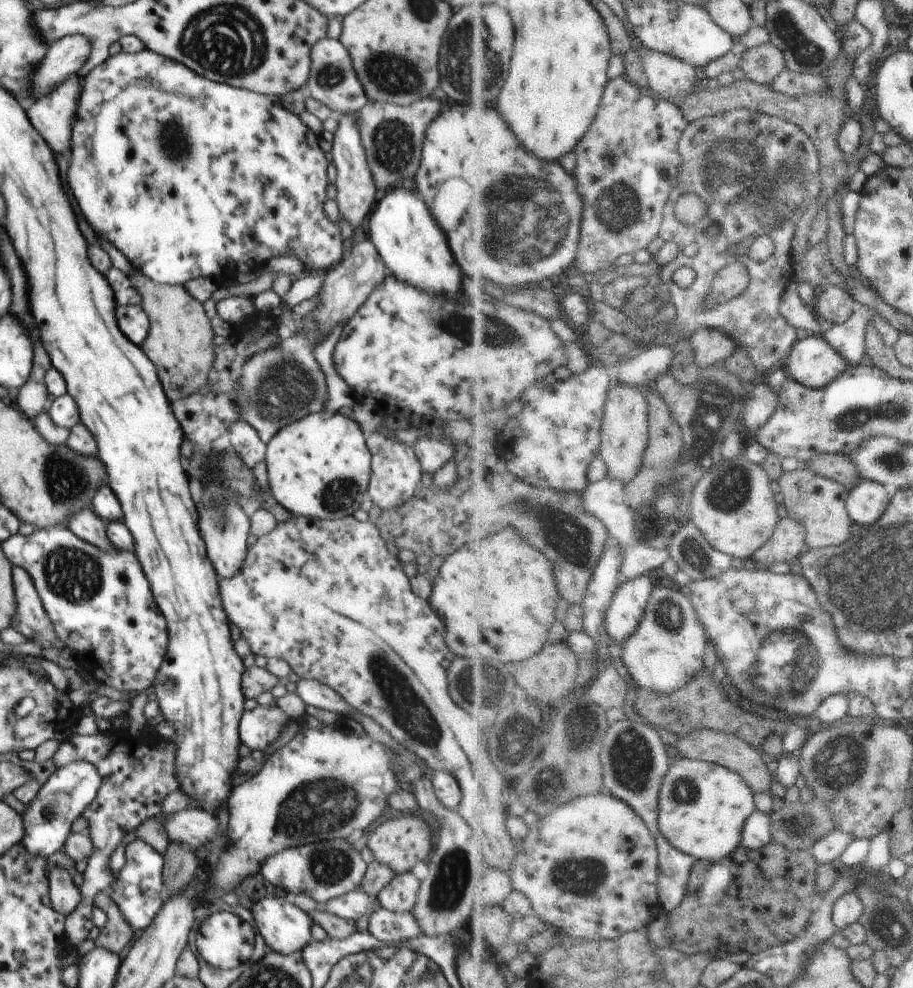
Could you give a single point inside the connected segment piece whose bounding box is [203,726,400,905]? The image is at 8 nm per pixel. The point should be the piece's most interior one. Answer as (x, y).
(325, 783)

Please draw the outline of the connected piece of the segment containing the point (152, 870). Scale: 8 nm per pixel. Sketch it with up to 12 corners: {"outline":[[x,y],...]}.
{"outline":[[135,839],[110,898],[136,934],[169,898],[164,860]]}

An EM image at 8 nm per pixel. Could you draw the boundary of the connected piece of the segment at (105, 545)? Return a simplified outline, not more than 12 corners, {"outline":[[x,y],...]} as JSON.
{"outline":[[90,508],[68,520],[81,540],[117,550],[106,536],[106,522]]}

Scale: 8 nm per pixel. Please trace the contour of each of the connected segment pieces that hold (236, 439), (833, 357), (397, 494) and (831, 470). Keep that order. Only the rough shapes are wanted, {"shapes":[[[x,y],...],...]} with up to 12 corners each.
{"shapes":[[[242,420],[226,428],[231,448],[253,470],[267,445]],[[810,334],[787,357],[790,378],[831,385],[850,362],[823,334]],[[374,432],[367,498],[382,511],[409,502],[423,473],[413,445]],[[822,454],[806,466],[852,492],[862,482],[850,455]]]}

